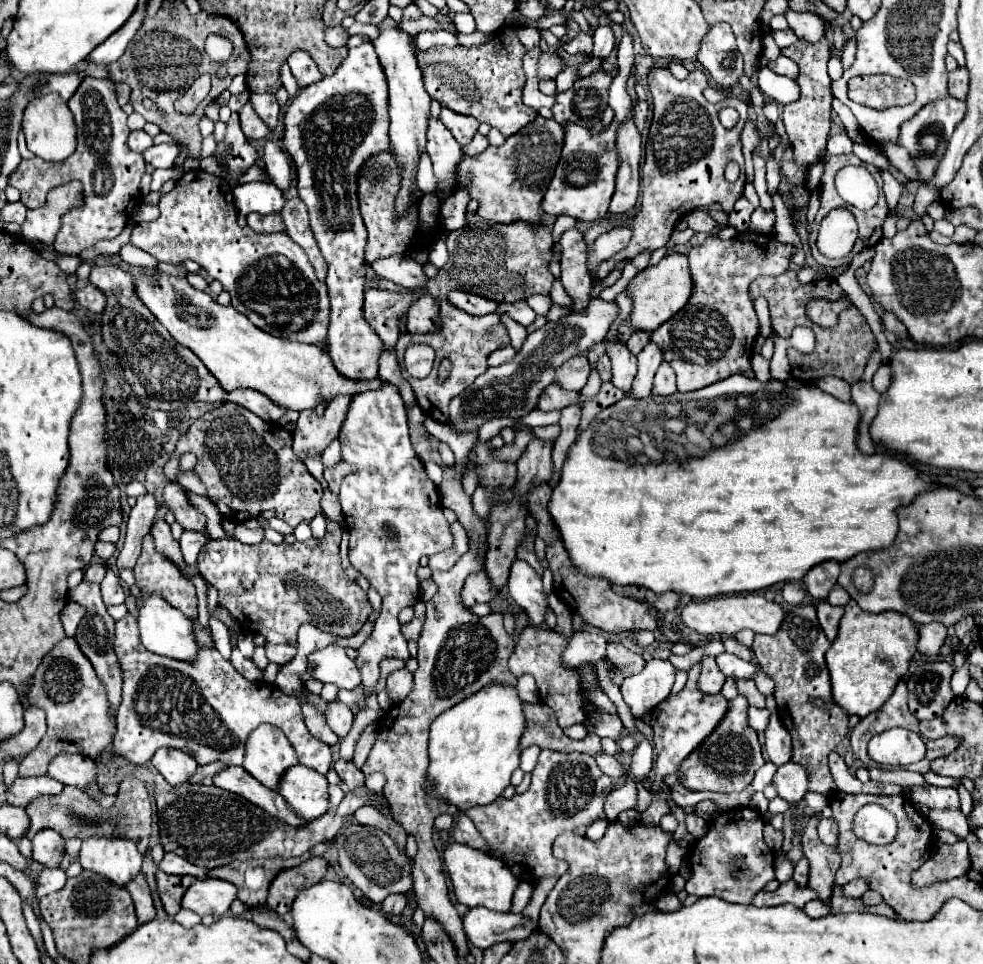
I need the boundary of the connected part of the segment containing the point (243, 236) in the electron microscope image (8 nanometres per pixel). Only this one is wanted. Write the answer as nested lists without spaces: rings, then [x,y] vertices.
[[[184,172],[182,178],[176,182],[174,190],[164,194],[160,198],[160,216],[152,222],[140,222],[132,230],[130,242],[144,252],[152,254],[158,262],[168,264],[182,264],[186,260],[198,262],[210,278],[218,280],[224,290],[232,296],[232,306],[248,316],[248,320],[262,328],[264,332],[294,340],[294,342],[306,342],[306,344],[322,344],[328,334],[328,316],[330,316],[330,302],[326,284],[318,282],[314,278],[314,270],[300,246],[294,246],[290,242],[286,232],[280,234],[256,234],[248,226],[242,228],[236,222],[236,206],[232,200],[232,188],[230,188],[230,210],[228,210],[228,198],[226,198],[228,186],[220,178],[214,178],[204,172]]]

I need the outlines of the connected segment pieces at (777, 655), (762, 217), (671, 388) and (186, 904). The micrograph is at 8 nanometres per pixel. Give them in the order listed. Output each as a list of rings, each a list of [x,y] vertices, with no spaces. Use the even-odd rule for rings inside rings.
[[[812,604],[790,608],[780,630],[776,634],[756,634],[752,648],[760,666],[776,684],[774,698],[778,714],[794,744],[792,760],[806,766],[809,791],[830,796],[838,789],[830,773],[828,754],[848,734],[848,714],[842,714],[830,698],[830,676],[826,674],[824,662],[824,652],[830,648],[830,640],[818,624],[816,608]]]
[[[758,206],[754,212],[752,212],[752,218],[750,218],[750,226],[748,230],[750,232],[762,232],[762,234],[770,234],[774,230],[774,210],[764,210],[762,206]]]
[[[662,362],[656,376],[654,376],[654,386],[652,386],[652,394],[660,394],[660,396],[670,396],[676,392],[676,376],[674,370],[668,362]]]
[[[206,878],[194,880],[194,884],[186,890],[182,898],[182,908],[192,910],[200,916],[212,914],[220,918],[228,912],[232,900],[236,898],[236,886],[220,880],[220,878]]]

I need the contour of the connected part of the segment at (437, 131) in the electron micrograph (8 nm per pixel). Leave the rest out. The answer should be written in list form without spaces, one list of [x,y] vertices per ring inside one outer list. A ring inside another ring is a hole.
[[[430,116],[428,118],[428,156],[432,158],[434,164],[434,176],[438,180],[438,188],[436,194],[440,194],[442,198],[446,198],[450,192],[446,192],[448,188],[454,190],[454,172],[456,166],[462,158],[462,148],[460,144],[454,140],[454,136],[450,134],[450,130],[442,124],[440,118]]]

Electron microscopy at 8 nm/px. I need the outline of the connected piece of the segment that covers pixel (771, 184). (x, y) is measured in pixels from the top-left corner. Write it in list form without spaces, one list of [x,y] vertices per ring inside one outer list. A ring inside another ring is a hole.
[[[768,160],[768,192],[770,196],[778,194],[778,186],[780,186],[780,172],[778,172],[778,164],[776,160]]]

